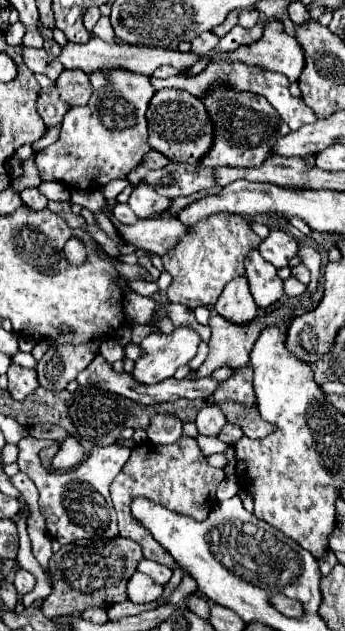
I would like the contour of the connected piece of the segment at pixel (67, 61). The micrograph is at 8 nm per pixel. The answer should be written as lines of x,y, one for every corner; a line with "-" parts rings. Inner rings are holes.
92,37
84,45
68,41
64,51
58,57
58,61
66,69
82,69
86,73
104,71
104,69
122,69
122,71
140,73
140,75
148,75
148,77
154,73
154,69
158,69
162,65
170,65
170,67
176,67
176,69
184,71
184,69
192,67
200,59
202,59
202,55
198,55
198,53
182,53
182,51
158,49
158,47
138,47
138,45
128,45
128,43
106,43
100,37

